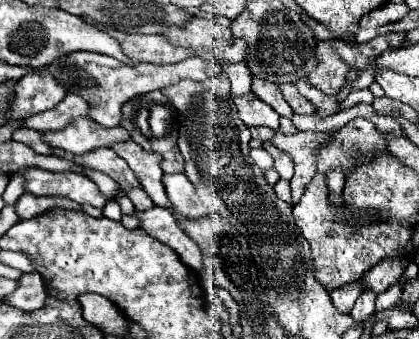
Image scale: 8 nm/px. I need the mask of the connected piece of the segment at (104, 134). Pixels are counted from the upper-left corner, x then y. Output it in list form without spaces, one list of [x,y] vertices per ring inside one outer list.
[[[78,117],[72,125],[62,131],[44,133],[44,139],[52,147],[60,147],[74,155],[84,155],[88,151],[110,147],[120,141],[130,141],[130,133],[124,127],[106,129],[90,117]]]

